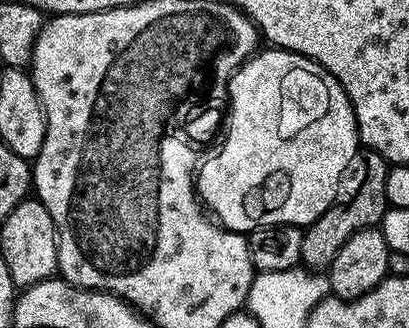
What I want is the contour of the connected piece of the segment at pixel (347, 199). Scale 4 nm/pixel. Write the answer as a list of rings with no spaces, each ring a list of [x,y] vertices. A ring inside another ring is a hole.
[[[360,149],[353,153],[353,161],[345,165],[345,173],[341,173],[341,181],[337,181],[337,193],[333,193],[333,201],[321,217],[307,224],[301,241],[301,260],[308,268],[327,269],[337,257],[341,245],[353,233],[366,227],[373,227],[383,222],[383,213],[389,204],[385,197],[385,181],[389,164],[381,157],[381,153]]]

